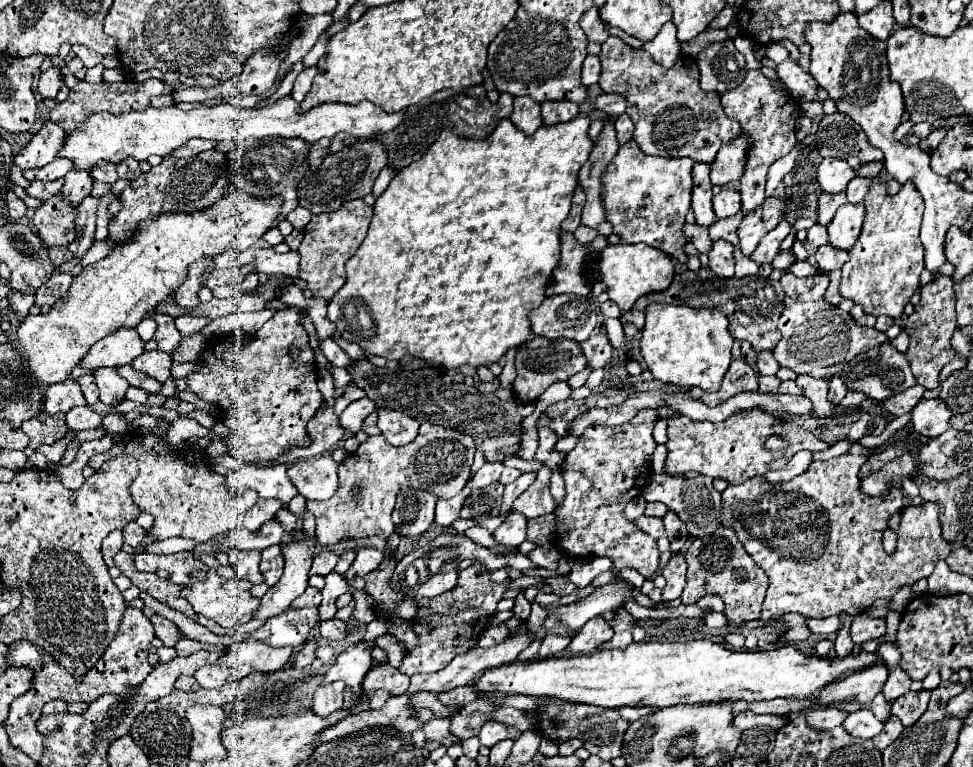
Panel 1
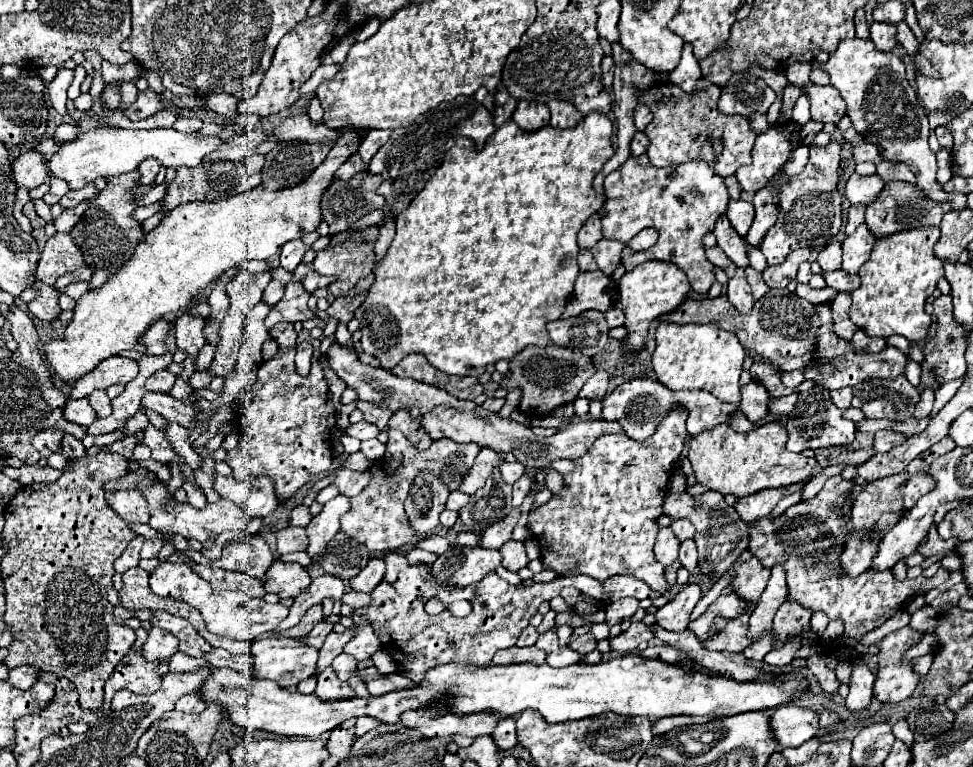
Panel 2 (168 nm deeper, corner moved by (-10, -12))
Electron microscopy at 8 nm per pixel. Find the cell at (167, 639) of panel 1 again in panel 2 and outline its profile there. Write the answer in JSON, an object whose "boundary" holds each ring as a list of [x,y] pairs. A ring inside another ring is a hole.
{"boundary":[[[151,628],[149,638],[143,648],[143,656],[153,662],[153,660],[169,660],[177,652],[177,638],[161,628]]]}

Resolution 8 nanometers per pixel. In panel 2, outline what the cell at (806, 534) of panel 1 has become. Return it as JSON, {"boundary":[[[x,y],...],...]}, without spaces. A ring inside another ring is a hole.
{"boundary":[[[833,476],[833,478],[829,478],[827,482],[825,482],[825,486],[823,486],[823,490],[815,496],[815,498],[811,498],[811,500],[803,500],[803,502],[799,502],[799,504],[795,504],[795,506],[791,506],[791,508],[787,508],[785,510],[785,514],[781,514],[781,516],[777,516],[777,518],[769,518],[769,516],[763,516],[763,518],[759,518],[759,520],[755,520],[755,522],[751,522],[749,524],[749,550],[753,552],[753,556],[763,564],[763,566],[767,566],[767,568],[773,568],[773,566],[781,566],[781,568],[785,568],[785,572],[787,572],[787,586],[789,586],[789,602],[797,602],[797,604],[801,604],[803,608],[809,608],[811,612],[825,612],[827,616],[829,616],[829,620],[843,620],[843,624],[845,624],[845,636],[851,636],[851,638],[859,638],[859,636],[863,636],[865,632],[869,632],[869,630],[873,630],[873,628],[877,628],[877,626],[881,626],[887,618],[891,618],[897,610],[901,610],[903,606],[905,606],[905,602],[907,602],[907,598],[911,596],[911,594],[915,594],[915,592],[929,592],[929,590],[933,590],[933,588],[937,588],[937,586],[941,586],[943,582],[947,582],[949,580],[949,570],[945,570],[945,568],[939,568],[937,570],[937,574],[935,576],[931,576],[931,578],[927,578],[927,576],[917,576],[915,580],[909,580],[909,578],[905,578],[903,582],[901,580],[895,580],[895,576],[893,576],[893,572],[891,570],[873,570],[873,568],[869,568],[869,570],[865,570],[863,574],[859,574],[857,578],[849,578],[849,576],[845,576],[845,574],[841,574],[841,554],[843,554],[843,550],[845,550],[845,536],[847,536],[847,522],[849,522],[849,510],[851,510],[851,500],[865,488],[867,484],[863,482],[863,484],[857,484],[857,482],[853,482],[853,480],[845,480],[845,478],[841,478],[841,476]],[[841,496],[845,496],[845,506],[837,506],[837,500],[841,498]]]}

